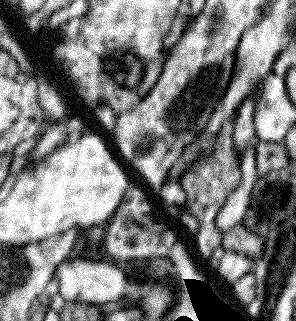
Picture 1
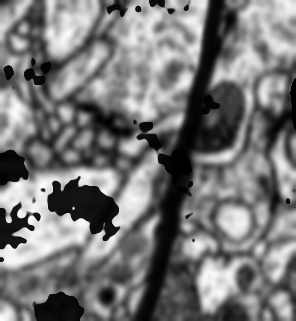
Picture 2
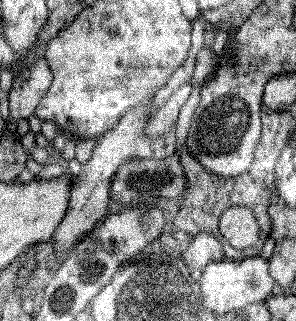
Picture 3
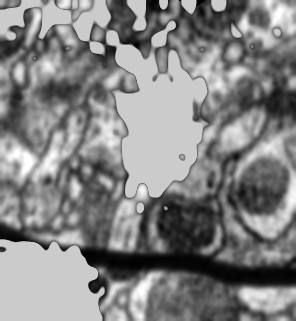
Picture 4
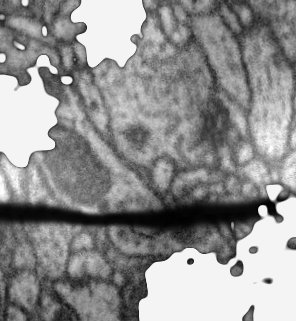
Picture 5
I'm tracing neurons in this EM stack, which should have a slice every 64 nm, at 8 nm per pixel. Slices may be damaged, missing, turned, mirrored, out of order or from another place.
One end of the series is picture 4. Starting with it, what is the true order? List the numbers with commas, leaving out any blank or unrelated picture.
4, 3, 2, 5, 1

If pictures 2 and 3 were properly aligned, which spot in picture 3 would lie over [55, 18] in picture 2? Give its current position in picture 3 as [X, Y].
[10, 26]

